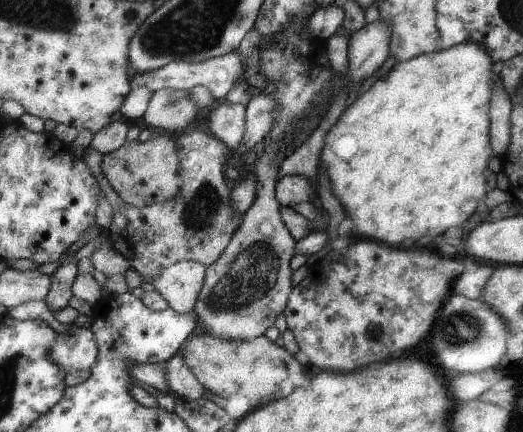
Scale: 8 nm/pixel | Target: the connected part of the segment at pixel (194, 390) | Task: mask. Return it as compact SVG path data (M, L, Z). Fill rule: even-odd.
M180 350L168 360L168 369L166 369L166 381L170 389L176 395L188 396L190 398L206 398L207 389L197 381L197 377L186 365Z

